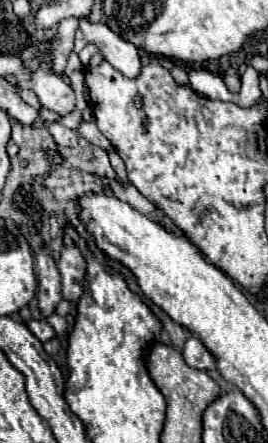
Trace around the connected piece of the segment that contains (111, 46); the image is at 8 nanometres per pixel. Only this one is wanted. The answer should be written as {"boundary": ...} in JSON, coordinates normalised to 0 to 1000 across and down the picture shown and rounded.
{"boundary":[[[299,43],[284,65],[284,120],[299,120],[328,97],[358,102],[396,138],[433,151],[470,174],[507,174],[522,165],[522,129],[493,97],[463,93],[440,74],[425,74],[403,56],[343,52],[328,43]]]}

